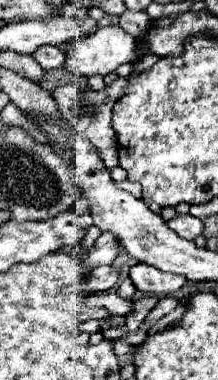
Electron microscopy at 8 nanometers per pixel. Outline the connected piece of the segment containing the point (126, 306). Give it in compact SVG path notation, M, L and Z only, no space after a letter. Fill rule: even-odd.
M115 292L93 294L93 296L85 298L85 302L95 302L95 308L107 308L115 316L127 316L131 310L131 302L119 298Z

